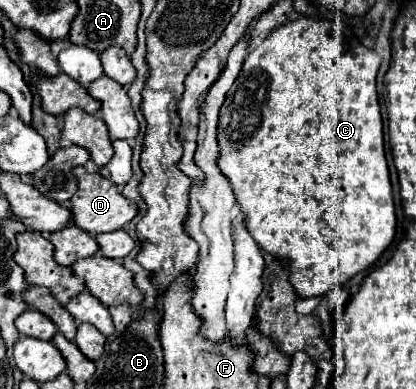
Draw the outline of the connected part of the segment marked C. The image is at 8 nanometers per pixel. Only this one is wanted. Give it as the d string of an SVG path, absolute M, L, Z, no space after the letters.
M301 16L299 20L275 28L257 48L249 50L243 68L221 106L219 126L217 126L219 170L231 182L235 200L239 202L239 208L243 212L243 222L247 232L253 236L253 240L259 244L263 252L285 262L285 268L289 270L289 282L299 298L327 296L335 286L343 286L357 272L363 272L369 266L373 266L375 260L383 254L383 250L391 244L395 236L395 206L393 206L387 160L383 152L383 124L381 124L377 90L375 90L375 76L379 64L381 58L371 48L359 44L359 38L353 34L349 24L337 22L333 18L313 20Z

